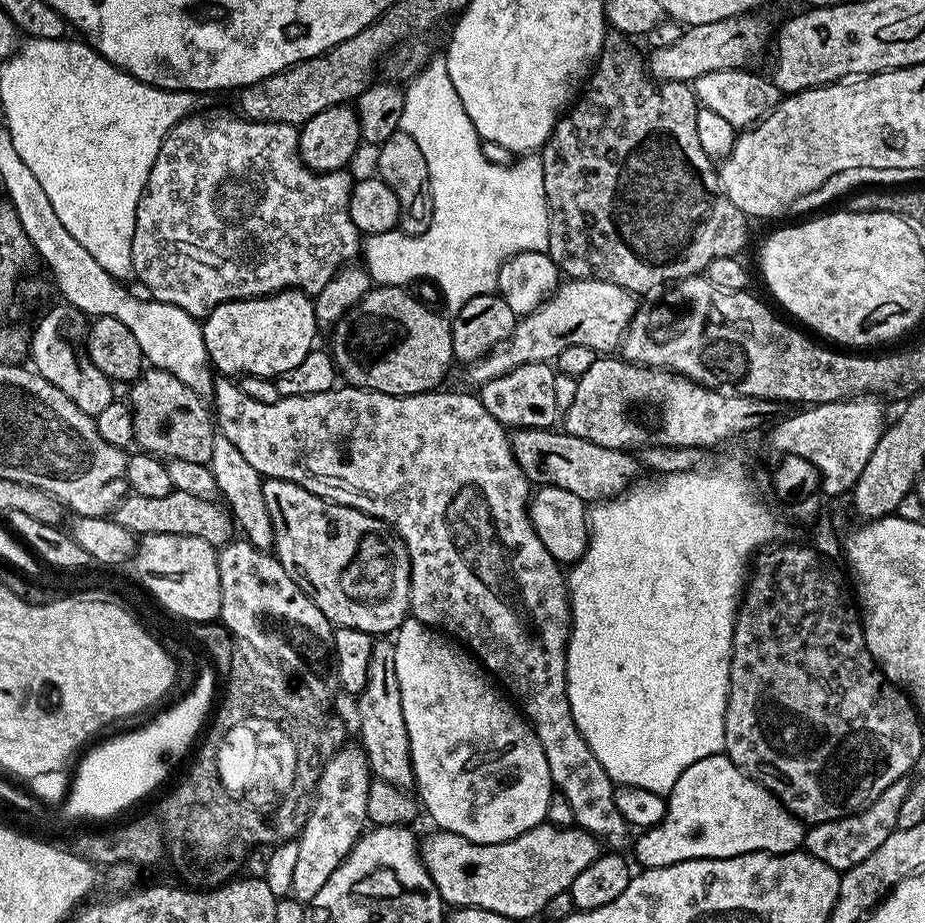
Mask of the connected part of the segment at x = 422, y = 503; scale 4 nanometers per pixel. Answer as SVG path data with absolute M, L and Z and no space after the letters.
M220 378L215 381L214 424L218 432L225 435L238 448L239 453L250 462L251 466L254 466L254 470L260 472L262 477L294 482L298 486L310 490L310 494L318 494L324 500L333 500L336 504L357 508L360 512L373 516L374 519L383 520L389 526L394 526L395 533L408 548L409 562L412 567L409 582L411 619L455 638L503 685L507 695L518 705L524 719L532 725L538 742L542 742L542 754L546 754L546 766L550 766L552 787L555 791L563 794L566 802L570 802L570 807L574 809L575 827L585 828L591 836L600 841L601 845L608 847L609 844L612 847L609 849L624 850L620 849L624 847L627 849L630 844L630 836L628 838L630 825L622 818L622 814L618 814L618 806L614 806L616 784L606 774L606 770L602 770L602 762L598 762L598 758L594 758L594 750L590 750L586 738L582 738L582 734L574 722L574 716L570 714L568 683L566 682L566 654L568 653L568 631L572 629L572 604L568 601L568 586L561 565L557 564L555 558L548 553L546 546L542 546L528 517L530 481L514 458L512 442L505 426L491 416L483 406L479 395L472 393L471 396L468 392L444 391L433 390L413 396L391 396L381 392L370 392L366 388L337 386L332 391L322 394L282 396L274 402L258 402L254 398L250 398L250 394L242 391L235 379Z

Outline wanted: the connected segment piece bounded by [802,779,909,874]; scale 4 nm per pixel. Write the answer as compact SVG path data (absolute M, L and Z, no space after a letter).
M907 779L894 782L886 786L882 794L878 794L873 804L866 806L860 812L830 822L811 825L805 834L803 851L809 852L814 858L822 858L822 862L826 862L841 874L863 862L897 829L898 810L906 798L908 785Z

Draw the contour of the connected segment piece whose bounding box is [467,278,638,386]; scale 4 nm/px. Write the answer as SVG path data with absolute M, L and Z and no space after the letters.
M565 279L529 316L519 317L510 338L471 365L467 369L468 376L476 386L481 386L523 364L555 361L566 346L590 346L590 350L598 354L615 353L621 347L637 307L634 293L614 286L614 282Z

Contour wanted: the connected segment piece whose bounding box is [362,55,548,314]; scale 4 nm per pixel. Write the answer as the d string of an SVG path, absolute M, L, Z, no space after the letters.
M443 55L433 60L431 57L408 82L403 89L405 105L399 131L410 134L410 138L422 146L428 163L428 188L432 191L432 221L422 234L400 240L365 235L362 264L376 286L408 286L411 280L433 280L444 295L447 311L455 314L470 298L496 292L498 270L509 256L519 252L547 252L548 199L544 193L544 167L536 154L521 155L513 159L516 160L513 164L495 164L488 160L474 122L470 122L462 98L458 98L458 90L454 90L454 82L450 82L448 61Z

